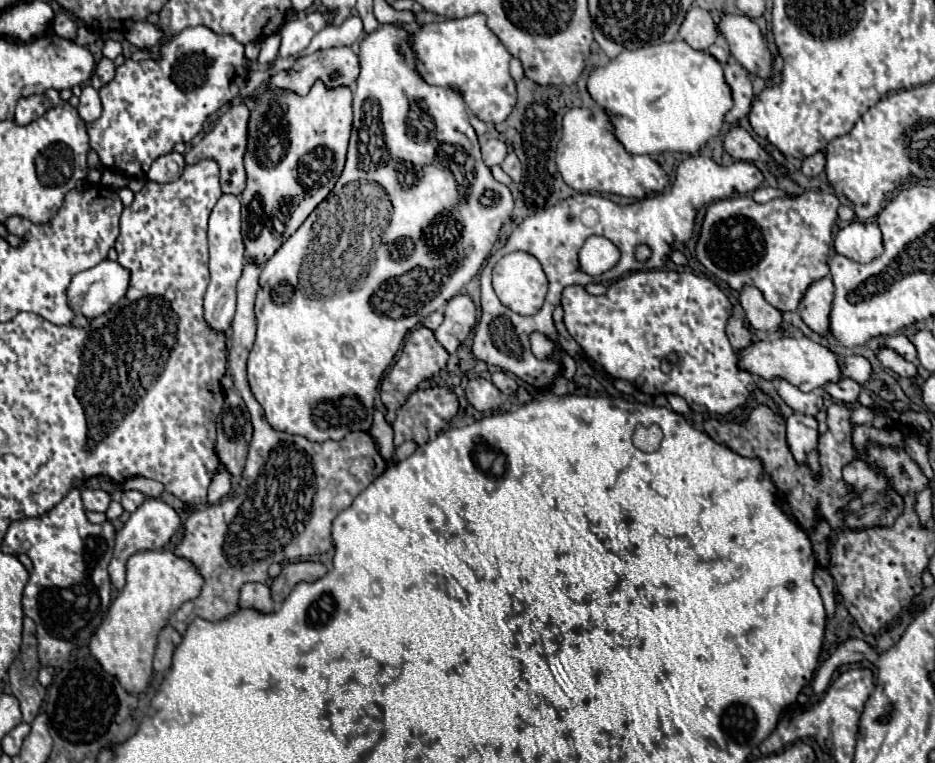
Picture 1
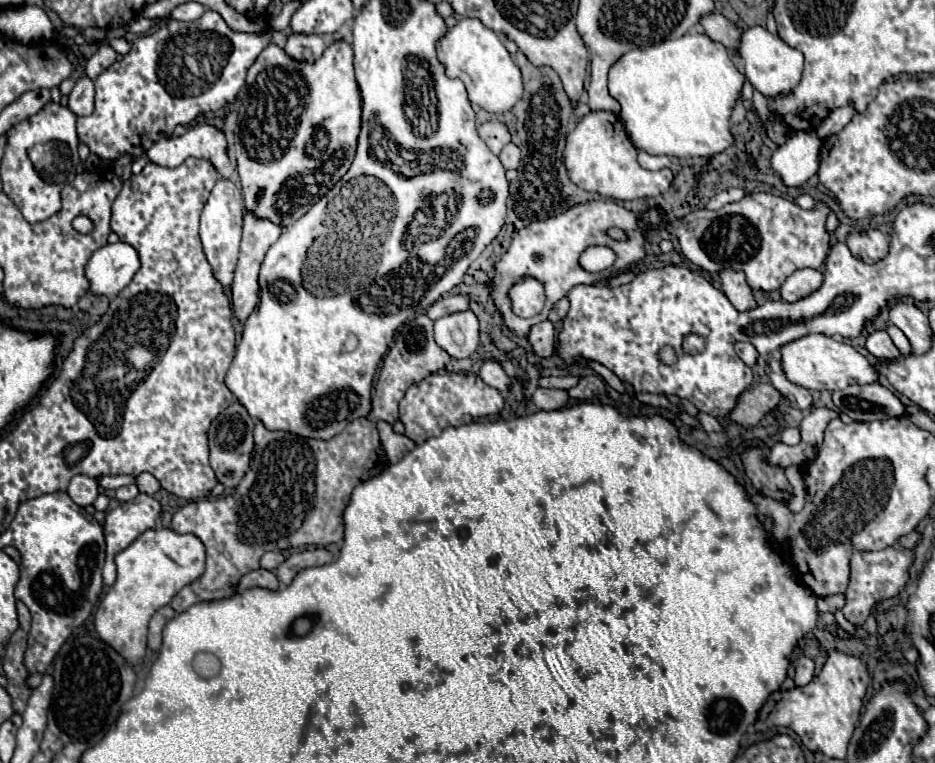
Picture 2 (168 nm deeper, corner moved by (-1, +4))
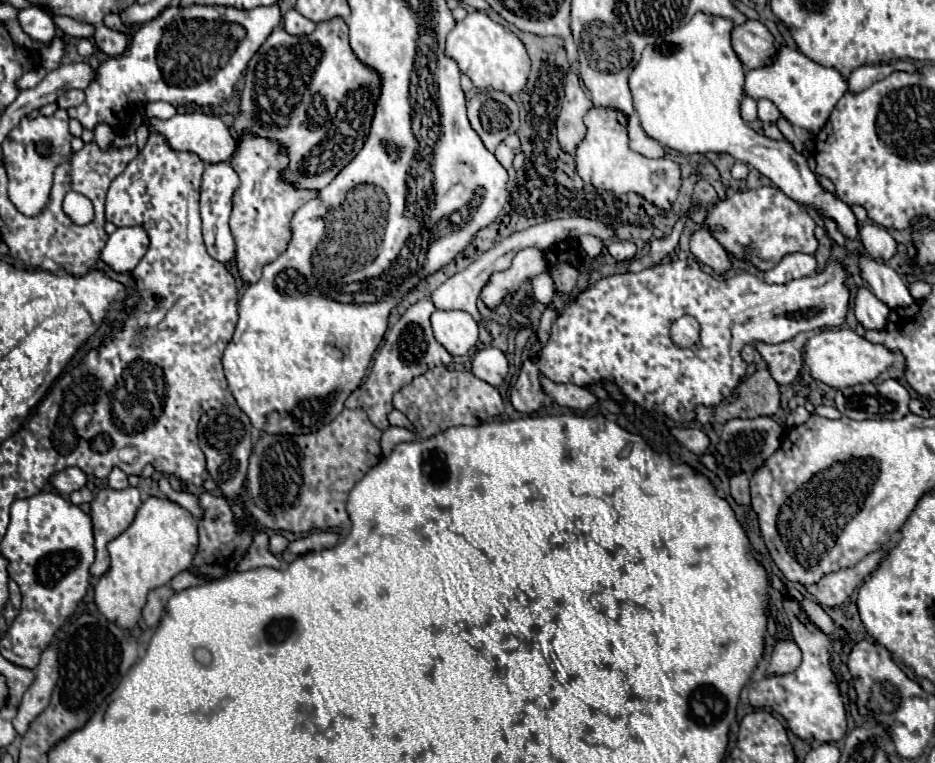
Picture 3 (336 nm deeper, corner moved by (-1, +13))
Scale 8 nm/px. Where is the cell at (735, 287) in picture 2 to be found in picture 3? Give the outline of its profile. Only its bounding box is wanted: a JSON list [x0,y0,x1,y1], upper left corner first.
[690,230,732,274]

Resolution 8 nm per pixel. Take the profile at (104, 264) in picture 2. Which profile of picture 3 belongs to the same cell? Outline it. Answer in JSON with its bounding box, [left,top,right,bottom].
[100,226,148,274]

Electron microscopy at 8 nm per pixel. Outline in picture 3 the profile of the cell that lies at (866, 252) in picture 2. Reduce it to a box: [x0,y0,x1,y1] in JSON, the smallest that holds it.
[860,224,896,260]

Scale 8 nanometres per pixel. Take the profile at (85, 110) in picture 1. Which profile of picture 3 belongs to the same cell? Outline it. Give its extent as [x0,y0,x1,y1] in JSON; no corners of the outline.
[58,90,84,108]

